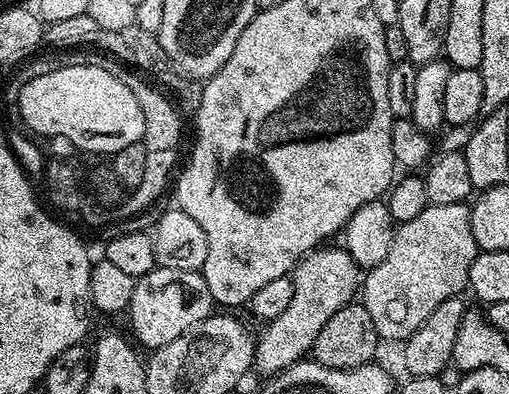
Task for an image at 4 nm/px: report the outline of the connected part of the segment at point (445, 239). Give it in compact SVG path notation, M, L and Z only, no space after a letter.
M466 203L449 206L428 204L421 214L417 214L417 218L409 218L409 222L398 225L389 246L389 254L385 254L385 258L370 268L361 280L361 303L369 310L369 318L373 318L373 326L379 337L384 341L408 340L421 322L425 322L425 318L429 318L429 314L433 314L433 310L445 302L445 298L460 295L467 288L469 266L473 266L476 254L471 210Z

